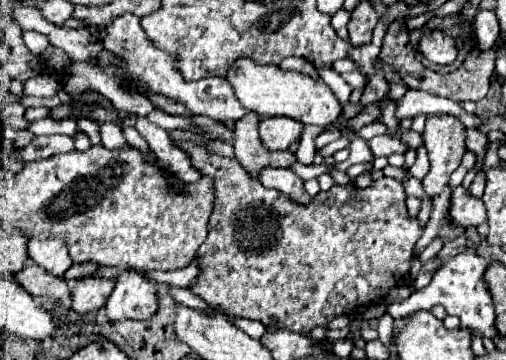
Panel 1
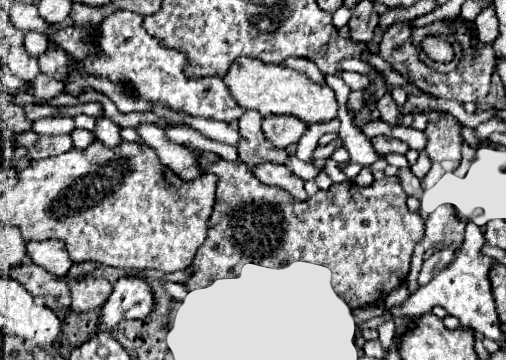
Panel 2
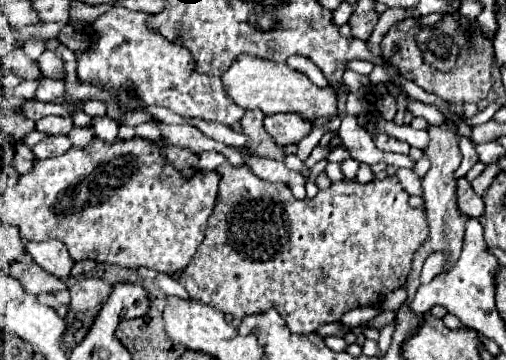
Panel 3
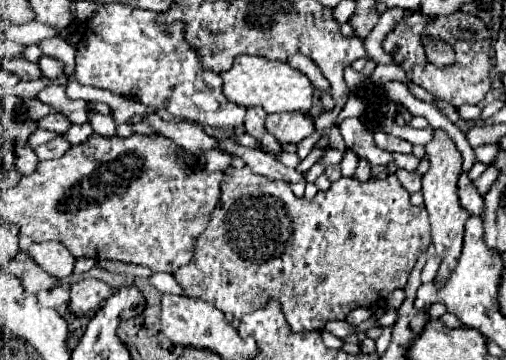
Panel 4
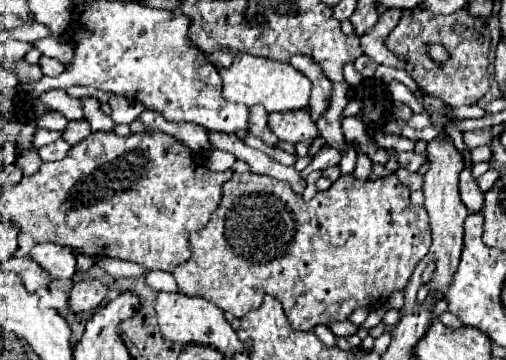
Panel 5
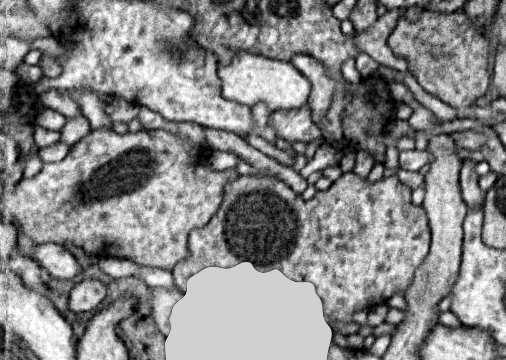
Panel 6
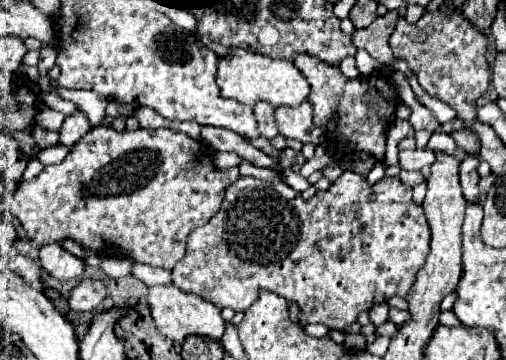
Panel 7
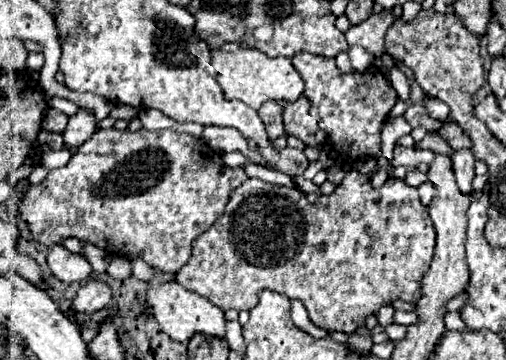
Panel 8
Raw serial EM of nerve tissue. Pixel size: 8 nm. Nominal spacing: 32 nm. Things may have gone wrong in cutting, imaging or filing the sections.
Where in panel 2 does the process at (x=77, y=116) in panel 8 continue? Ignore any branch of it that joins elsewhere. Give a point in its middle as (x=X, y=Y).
(x=81, y=138)

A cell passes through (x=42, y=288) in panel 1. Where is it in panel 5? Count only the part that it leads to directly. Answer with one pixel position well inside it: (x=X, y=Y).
(x=30, y=272)

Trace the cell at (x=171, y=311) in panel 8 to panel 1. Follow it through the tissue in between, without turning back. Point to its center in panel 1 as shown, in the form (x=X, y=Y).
(x=211, y=334)

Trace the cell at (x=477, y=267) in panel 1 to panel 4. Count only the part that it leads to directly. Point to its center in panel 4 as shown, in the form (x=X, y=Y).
(x=472, y=295)

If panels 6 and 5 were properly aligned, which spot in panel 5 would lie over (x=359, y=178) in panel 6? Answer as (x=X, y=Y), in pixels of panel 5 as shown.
(x=359, y=178)

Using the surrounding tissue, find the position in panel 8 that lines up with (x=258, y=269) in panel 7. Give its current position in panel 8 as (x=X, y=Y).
(x=263, y=271)

